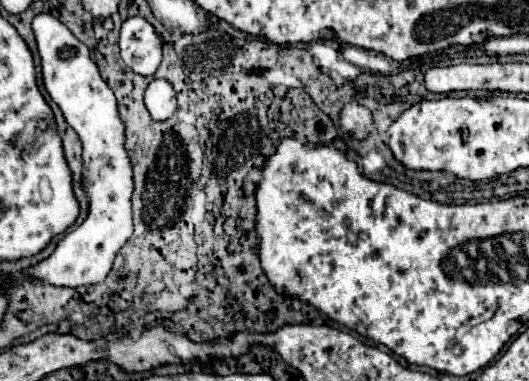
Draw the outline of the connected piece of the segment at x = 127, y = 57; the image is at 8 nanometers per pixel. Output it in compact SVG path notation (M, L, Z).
M128 18L120 30L120 56L132 72L154 76L162 62L162 38L144 18Z

